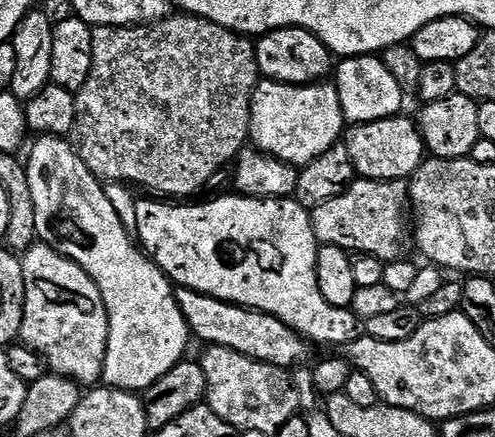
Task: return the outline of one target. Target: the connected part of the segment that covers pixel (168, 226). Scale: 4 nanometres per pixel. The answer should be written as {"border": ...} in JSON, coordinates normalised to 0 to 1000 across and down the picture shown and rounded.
{"border":[[[471,444],[473,449],[448,449],[442,458],[424,458],[418,467],[384,467],[392,462],[376,462],[370,476],[349,476],[349,465],[319,462],[327,467],[309,467],[303,458],[277,460],[279,478],[275,481],[275,524],[277,547],[283,551],[285,565],[297,586],[305,588],[313,604],[343,634],[354,652],[374,654],[392,668],[408,670],[412,677],[430,677],[438,686],[451,686],[465,698],[479,698],[485,705],[519,709],[535,716],[539,723],[554,723],[562,732],[570,732],[592,760],[600,760],[608,771],[616,771],[620,780],[642,787],[693,787],[705,792],[725,776],[727,735],[715,721],[707,705],[681,705],[671,700],[655,682],[655,673],[642,652],[642,579],[646,561],[642,547],[634,540],[634,517],[630,494],[620,478],[612,476],[594,453],[507,453],[487,444]]]}

